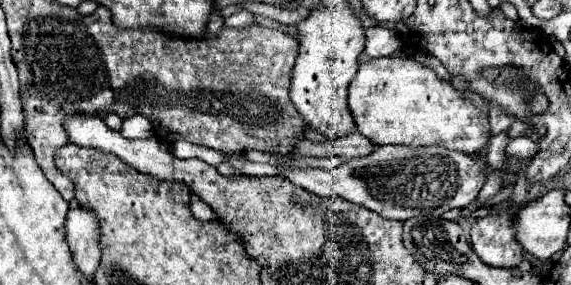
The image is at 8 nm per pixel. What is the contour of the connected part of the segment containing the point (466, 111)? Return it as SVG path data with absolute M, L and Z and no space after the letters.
M387 56L359 64L357 76L349 84L349 104L357 132L373 144L437 144L473 154L489 140L487 114L479 112L471 100L465 100L459 90L441 80L429 66L413 58Z

